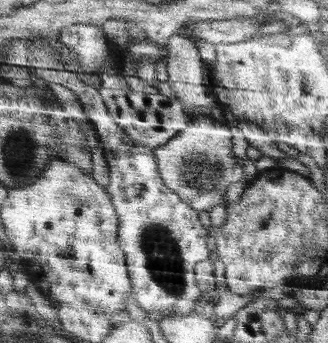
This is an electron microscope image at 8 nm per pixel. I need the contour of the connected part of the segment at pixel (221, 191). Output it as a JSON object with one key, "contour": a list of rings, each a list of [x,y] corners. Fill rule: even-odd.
{"contour":[[[203,116],[192,121],[183,131],[183,135],[177,135],[167,145],[158,147],[155,152],[165,184],[199,212],[210,212],[217,205],[223,204],[223,197],[227,199],[227,191],[233,183],[244,181],[245,162],[238,163],[239,157],[233,152],[234,145],[231,127],[215,123],[213,118]]]}

